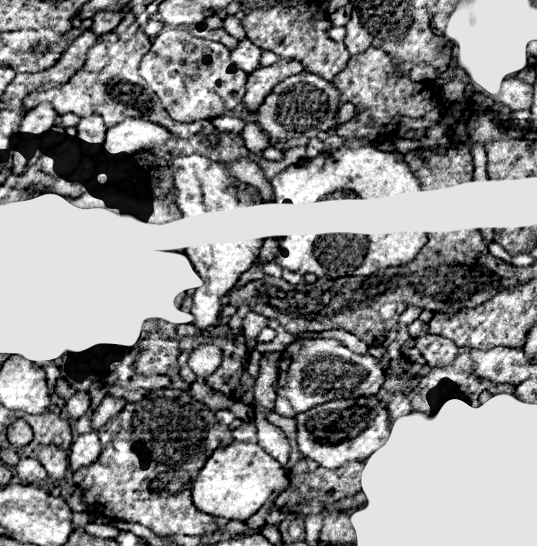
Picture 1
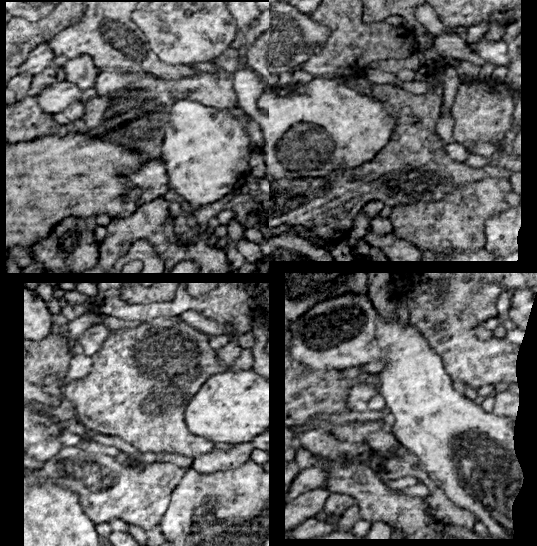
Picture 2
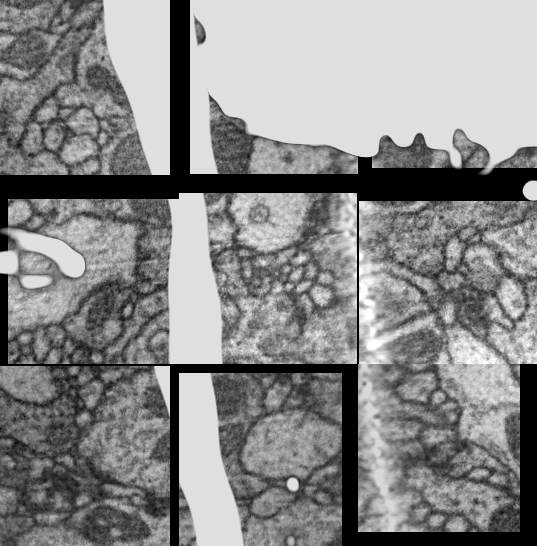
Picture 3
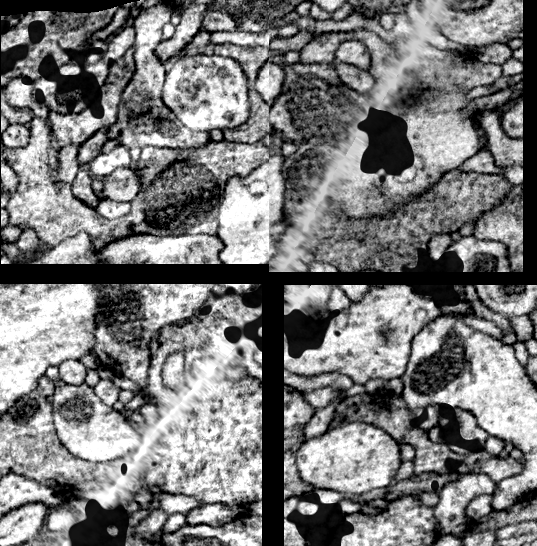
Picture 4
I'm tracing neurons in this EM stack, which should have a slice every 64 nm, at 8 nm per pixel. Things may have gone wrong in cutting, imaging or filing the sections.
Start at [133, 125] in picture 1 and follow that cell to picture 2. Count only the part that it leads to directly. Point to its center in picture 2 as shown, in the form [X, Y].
[108, 83]

